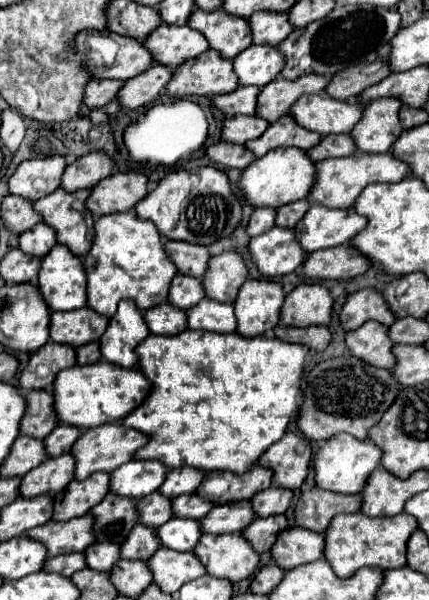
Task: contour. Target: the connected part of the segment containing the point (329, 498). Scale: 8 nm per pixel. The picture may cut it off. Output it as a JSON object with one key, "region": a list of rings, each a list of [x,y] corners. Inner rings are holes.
{"region":[[[314,487],[300,495],[294,509],[294,519],[296,525],[304,529],[314,527],[310,531],[322,533],[334,515],[346,511],[356,513],[360,509],[360,501],[362,501],[360,495],[340,495]]]}

